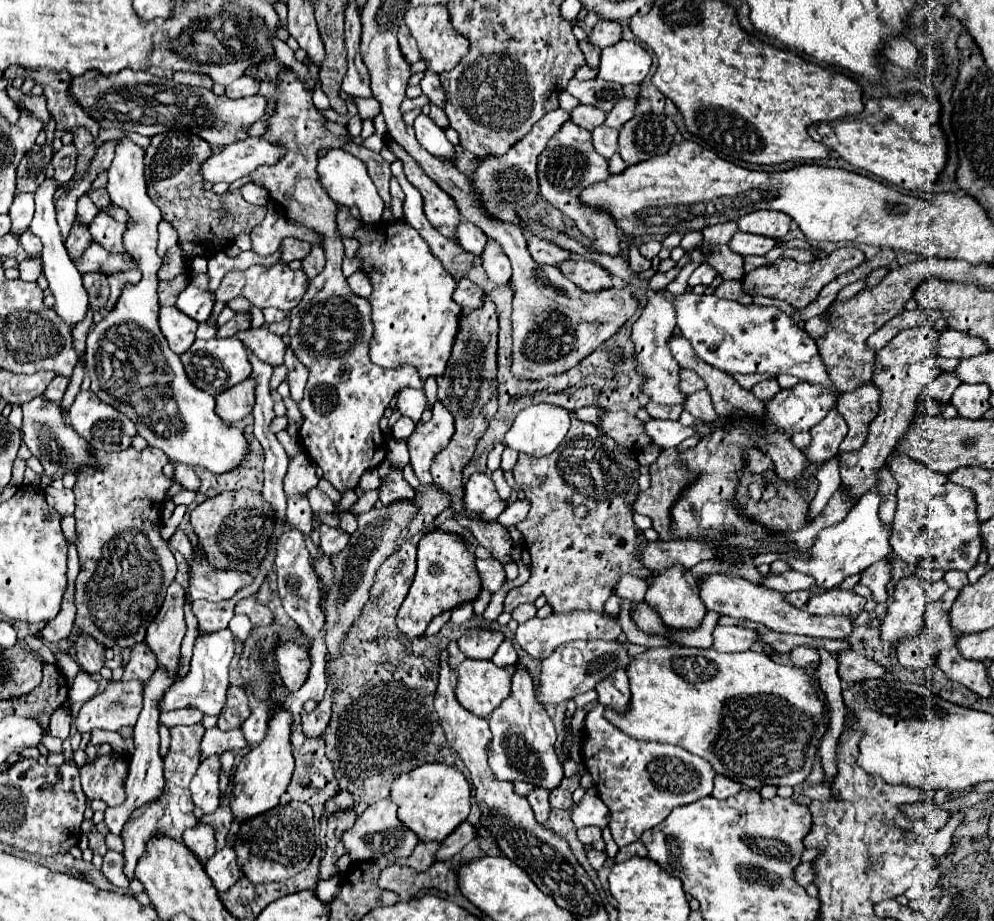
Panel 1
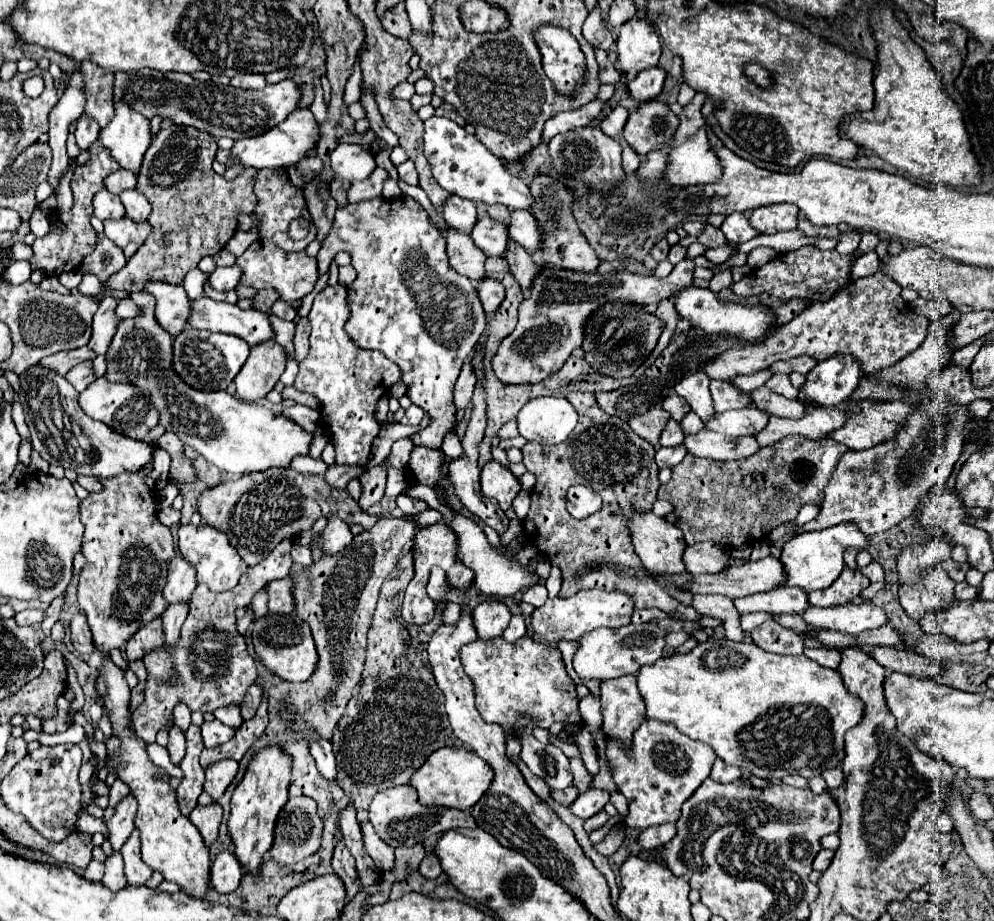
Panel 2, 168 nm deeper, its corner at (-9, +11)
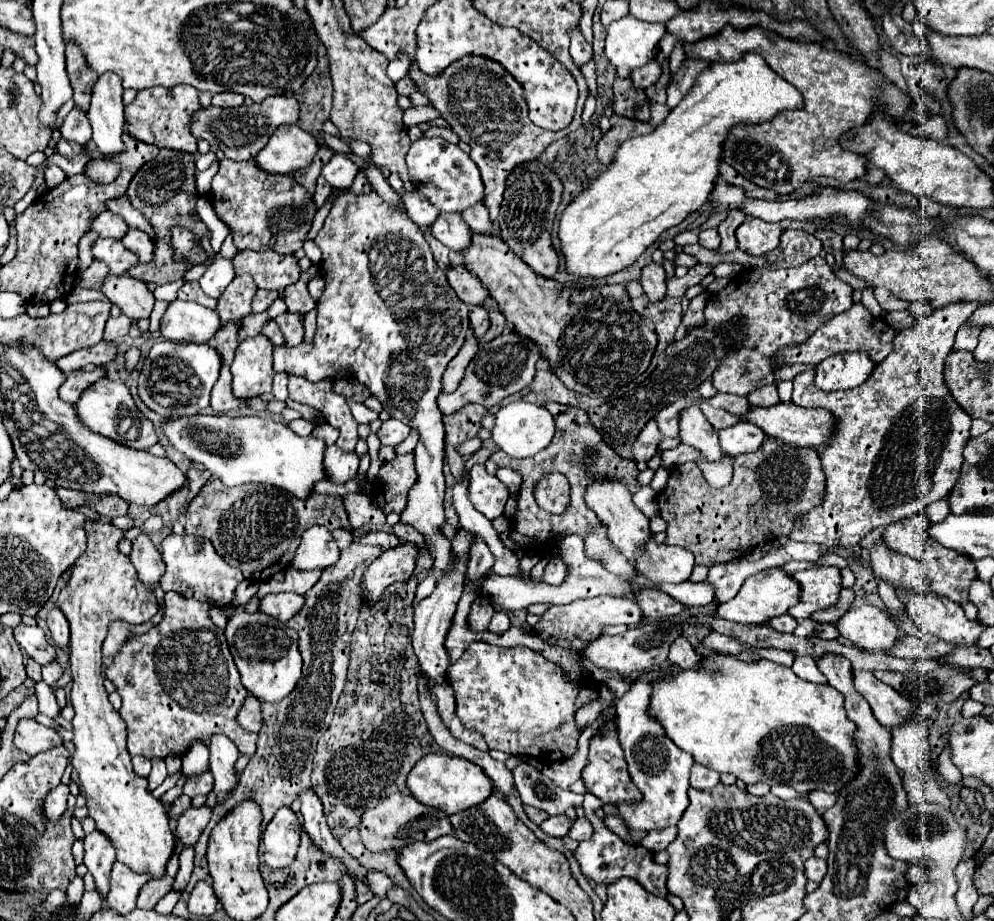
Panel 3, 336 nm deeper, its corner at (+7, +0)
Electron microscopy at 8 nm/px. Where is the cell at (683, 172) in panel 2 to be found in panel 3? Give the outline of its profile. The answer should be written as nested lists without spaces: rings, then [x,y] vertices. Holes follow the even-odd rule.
[[[746,52],[736,62],[710,64],[702,74],[696,76],[694,86],[688,90],[684,102],[672,108],[652,134],[638,136],[620,144],[612,164],[582,192],[578,192],[562,210],[558,226],[558,250],[564,254],[566,272],[574,278],[606,278],[634,264],[636,258],[650,244],[654,244],[664,230],[678,226],[708,202],[718,176],[722,144],[730,128],[736,124],[762,124],[772,120],[778,112],[798,110],[802,104],[802,94],[782,76],[778,76],[760,54]]]

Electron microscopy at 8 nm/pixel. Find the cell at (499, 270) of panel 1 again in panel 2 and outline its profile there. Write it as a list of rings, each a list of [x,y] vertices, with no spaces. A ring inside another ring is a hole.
[[[480,213],[476,227],[470,237],[488,257],[504,257],[504,249],[508,249],[508,229],[504,223],[498,223],[488,217],[488,213]]]

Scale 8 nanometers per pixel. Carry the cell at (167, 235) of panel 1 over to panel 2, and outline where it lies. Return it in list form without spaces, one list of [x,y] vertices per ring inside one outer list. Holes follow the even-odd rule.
[[[126,215],[120,217],[120,221],[104,221],[104,235],[122,249],[126,259],[130,259],[138,251],[138,247],[146,241],[148,233],[152,233],[148,221],[136,225],[136,221]]]

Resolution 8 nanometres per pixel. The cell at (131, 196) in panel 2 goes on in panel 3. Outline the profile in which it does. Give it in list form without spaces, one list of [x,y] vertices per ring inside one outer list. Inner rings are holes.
[[[136,228],[128,230],[128,234],[122,238],[122,244],[128,250],[132,250],[142,264],[148,264],[152,260],[152,256],[154,256],[154,244],[152,244],[152,240],[148,240],[148,236],[144,232],[136,230]]]

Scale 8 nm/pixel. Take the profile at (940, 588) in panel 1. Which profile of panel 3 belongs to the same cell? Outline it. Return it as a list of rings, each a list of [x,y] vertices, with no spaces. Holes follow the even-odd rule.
[[[926,538],[920,566],[930,580],[932,592],[950,598],[956,604],[968,602],[968,588],[978,576],[972,558],[960,556],[960,552],[952,552],[940,542]]]

